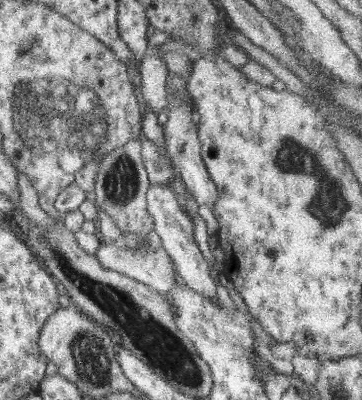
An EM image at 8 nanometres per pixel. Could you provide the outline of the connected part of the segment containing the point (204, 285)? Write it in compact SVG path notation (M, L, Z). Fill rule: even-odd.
M166 183L151 184L147 190L146 200L148 212L154 217L154 230L160 236L162 246L175 264L179 278L184 281L187 288L200 294L206 301L218 305L220 303L217 294L218 286L210 276L209 264L203 258L202 252L194 241L192 220L180 210L174 190Z

